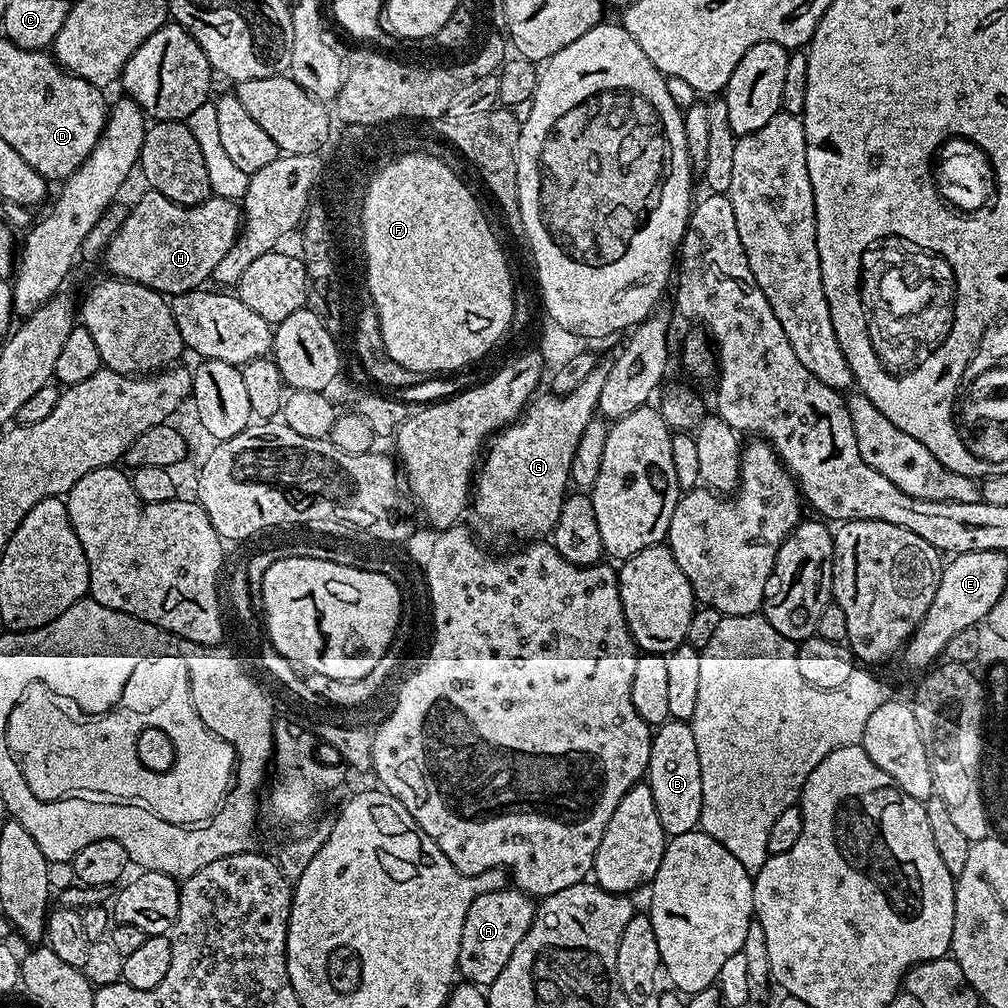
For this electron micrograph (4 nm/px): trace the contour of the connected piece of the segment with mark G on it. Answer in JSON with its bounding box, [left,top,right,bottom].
[474,368,608,538]

